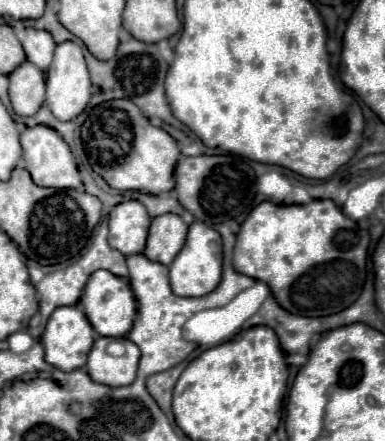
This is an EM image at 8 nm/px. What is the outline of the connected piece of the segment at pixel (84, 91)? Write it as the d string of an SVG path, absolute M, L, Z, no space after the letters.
M63 41L55 47L55 55L51 61L51 67L47 71L47 101L45 105L51 109L51 113L61 119L61 121L71 121L75 119L89 103L91 99L91 81L89 81L89 71L87 63L83 57L83 51L77 43L73 41Z

